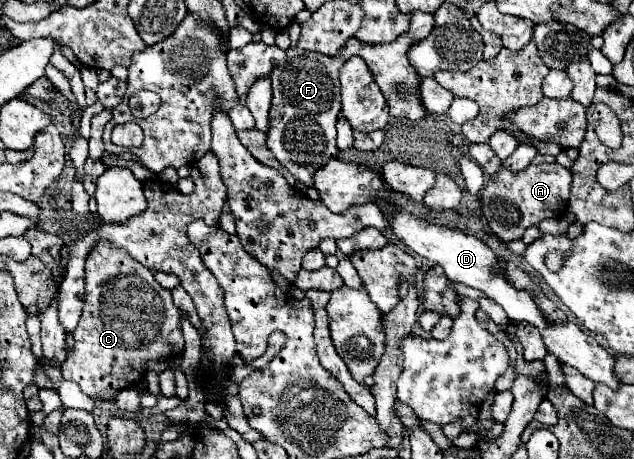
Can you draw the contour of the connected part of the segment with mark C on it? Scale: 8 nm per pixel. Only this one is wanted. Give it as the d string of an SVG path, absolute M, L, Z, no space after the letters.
M98 241L94 251L86 259L86 299L80 323L72 331L72 335L76 345L72 353L68 353L68 359L62 363L62 375L64 379L78 383L80 389L92 399L98 399L108 391L136 387L148 369L148 361L174 359L184 349L180 313L172 301L170 289L158 285L152 271L148 271L128 253L124 253L124 249L108 241Z

